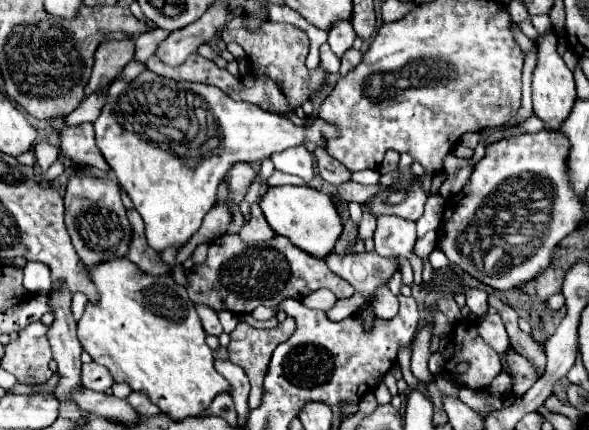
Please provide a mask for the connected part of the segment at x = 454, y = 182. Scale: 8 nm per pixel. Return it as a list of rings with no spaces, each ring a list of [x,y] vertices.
[[[448,154],[444,158],[444,170],[448,172],[448,178],[446,182],[440,186],[440,196],[442,198],[448,198],[452,194],[458,194],[460,188],[468,182],[470,178],[470,172],[472,172],[472,166],[468,164],[468,160],[460,160],[456,158],[454,154]]]

